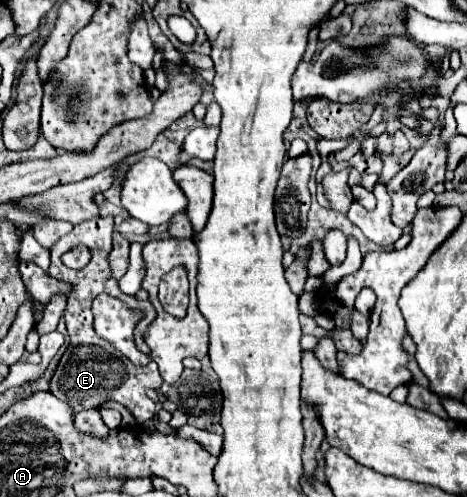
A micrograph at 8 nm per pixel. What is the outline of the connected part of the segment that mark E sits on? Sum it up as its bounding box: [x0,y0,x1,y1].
[49,217,163,423]

